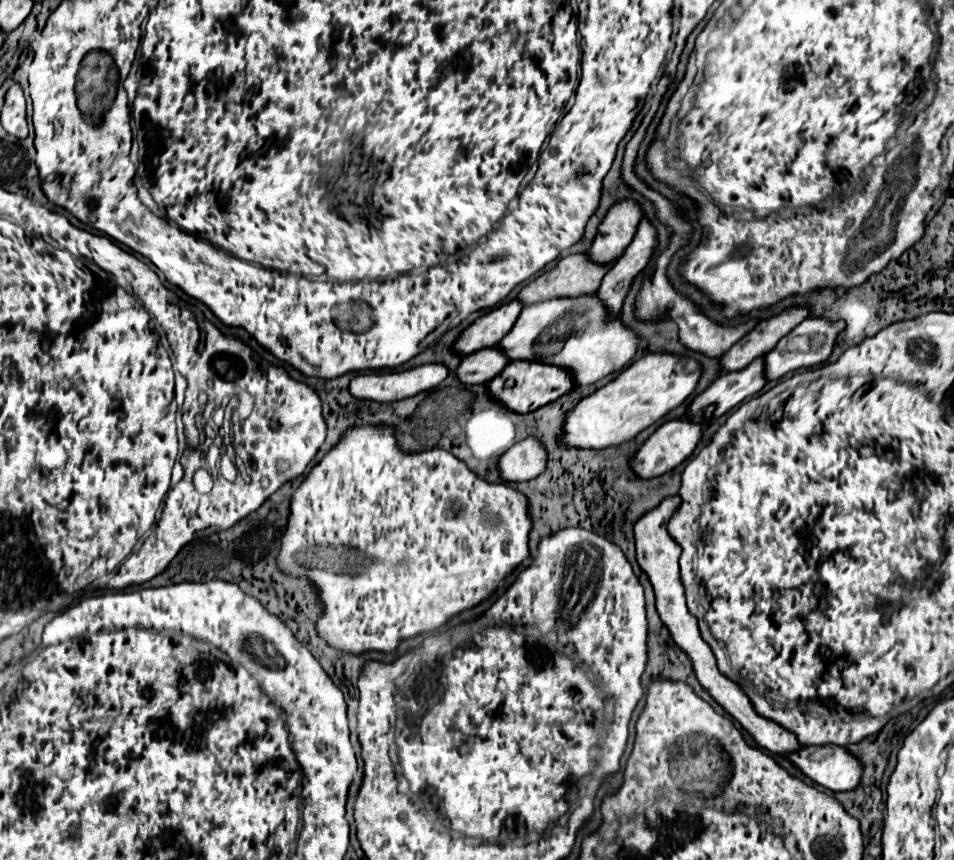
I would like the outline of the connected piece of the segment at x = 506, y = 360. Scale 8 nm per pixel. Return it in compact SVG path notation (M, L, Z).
M500 346L482 348L478 352L464 356L458 368L458 378L466 386L484 384L496 378L508 364L510 364L510 356Z

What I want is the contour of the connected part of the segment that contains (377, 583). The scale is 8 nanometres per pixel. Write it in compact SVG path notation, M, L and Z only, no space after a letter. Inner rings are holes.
M366 424L366 426L352 426L350 430L344 432L344 436L340 436L340 440L322 456L322 460L308 472L308 476L304 476L300 486L294 488L292 498L290 498L288 524L280 536L280 552L276 556L276 564L278 564L280 572L284 572L286 576L292 576L292 578L306 578L312 584L318 600L322 602L322 614L314 622L318 638L324 640L328 646L332 646L340 652L352 654L352 656L360 656L364 652L392 654L398 650L398 646L404 640L416 638L424 632L444 626L454 616L458 616L466 610L472 610L480 602L494 596L500 582L504 582L514 572L514 568L518 568L518 564L522 564L524 560L530 558L530 548L528 548L526 536L530 538L534 520L530 514L526 494L514 490L512 486L504 484L504 482L500 482L500 484L486 482L484 478L480 478L472 470L468 470L468 466L462 460L458 460L456 456L452 456L446 450L432 448L432 450L422 450L422 452L404 452L404 450L400 450L394 432L396 430L392 428L392 424ZM462 514L466 516L466 522L460 520Z

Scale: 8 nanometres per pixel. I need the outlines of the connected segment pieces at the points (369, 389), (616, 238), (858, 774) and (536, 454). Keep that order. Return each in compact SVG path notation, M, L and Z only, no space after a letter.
M442 362L422 364L402 372L370 372L358 374L350 382L350 392L362 400L394 402L418 394L420 390L430 390L438 386L448 376L448 368Z
M632 198L618 200L602 220L600 232L592 248L588 250L588 256L600 264L620 258L624 248L632 242L640 220L642 220L642 206L636 200Z
M806 746L786 756L808 778L832 792L852 790L862 780L862 762L842 746Z
M534 436L516 442L498 460L500 474L506 482L532 480L546 470L546 464L548 464L548 452L544 444L540 444L540 440L536 440Z

